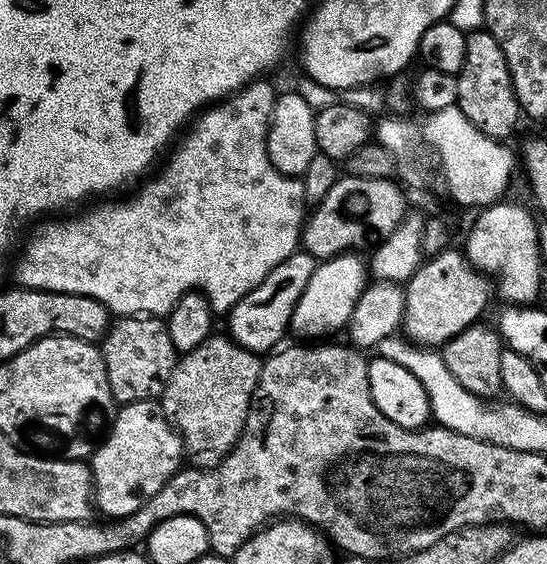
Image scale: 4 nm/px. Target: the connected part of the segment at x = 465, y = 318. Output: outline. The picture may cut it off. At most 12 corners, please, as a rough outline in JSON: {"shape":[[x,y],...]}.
{"shape":[[454,247],[405,283],[402,332],[442,347],[476,324],[493,281]]}

